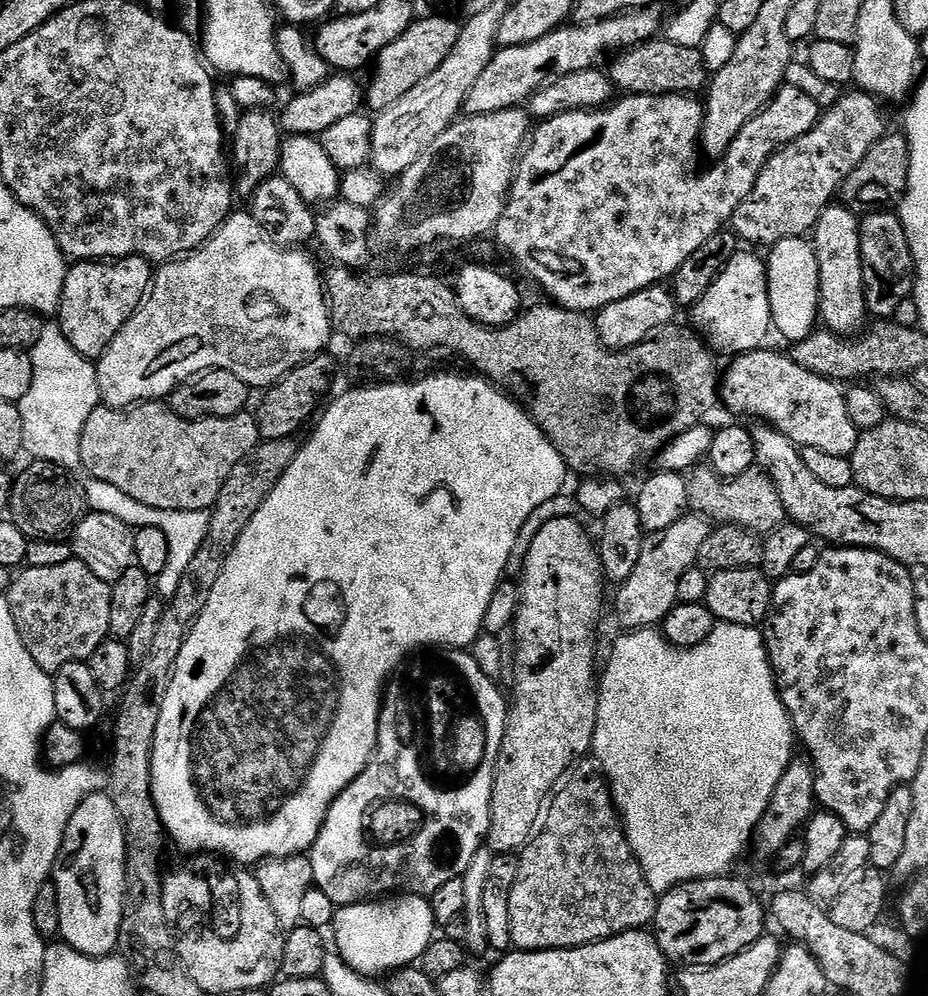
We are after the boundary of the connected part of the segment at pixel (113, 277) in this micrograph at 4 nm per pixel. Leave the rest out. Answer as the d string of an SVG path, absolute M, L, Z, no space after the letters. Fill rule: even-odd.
M122 256L115 260L82 260L73 263L66 274L58 309L58 325L70 345L80 355L98 358L110 346L110 342L126 326L126 322L144 303L154 279L154 268L143 256Z

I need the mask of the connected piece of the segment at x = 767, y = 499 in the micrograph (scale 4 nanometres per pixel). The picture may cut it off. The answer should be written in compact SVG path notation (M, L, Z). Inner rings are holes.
M704 466L691 473L687 485L688 508L697 516L705 516L713 525L732 525L748 532L767 534L785 523L782 498L778 498L778 490L765 472L753 470L736 480L726 481L711 467Z

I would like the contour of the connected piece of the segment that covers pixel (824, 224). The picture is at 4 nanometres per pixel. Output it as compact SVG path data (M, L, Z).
M836 202L824 209L810 236L816 250L820 275L819 319L827 331L841 338L859 333L865 327L864 319L870 316L862 282L860 221L861 217L851 207Z

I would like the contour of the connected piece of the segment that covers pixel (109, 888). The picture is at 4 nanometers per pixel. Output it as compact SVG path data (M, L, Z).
M107 791L90 794L80 803L70 822L62 829L60 853L52 865L51 883L57 892L58 918L60 919L59 939L87 956L111 956L120 943L120 927L124 913L126 882L126 834L114 810L114 802Z

